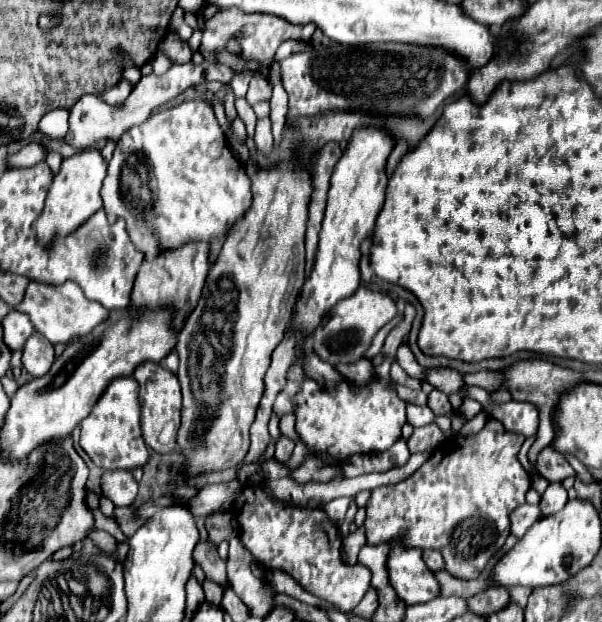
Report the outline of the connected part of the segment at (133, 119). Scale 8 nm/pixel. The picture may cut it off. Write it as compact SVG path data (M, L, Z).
M191 62L191 64L187 64L187 72L185 72L185 64L183 66L181 64L173 64L167 70L167 74L163 74L163 76L149 74L149 76L141 78L135 84L131 96L121 106L109 106L109 104L101 102L97 96L85 94L71 108L71 122L69 122L69 130L67 130L67 136L65 136L65 144L73 146L75 150L87 150L95 142L99 142L99 140L113 140L113 142L117 142L123 132L127 132L133 126L143 124L155 108L159 108L165 102L177 98L183 90L201 84L203 80L219 80L219 82L225 82L225 68L223 66L217 66L217 64L211 64L211 62L203 62L203 64L193 64Z

